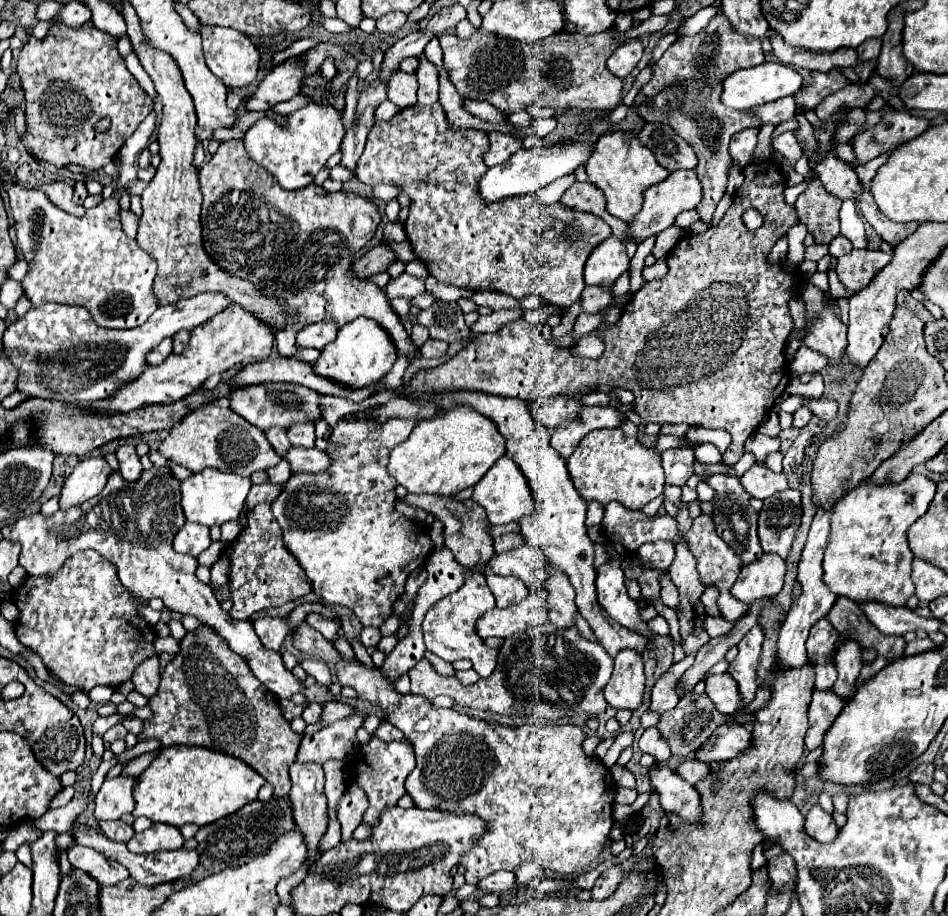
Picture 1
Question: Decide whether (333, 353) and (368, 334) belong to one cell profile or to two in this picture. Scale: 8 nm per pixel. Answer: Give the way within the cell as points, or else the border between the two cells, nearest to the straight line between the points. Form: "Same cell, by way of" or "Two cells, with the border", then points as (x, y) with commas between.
Same cell, by way of (351, 344)

